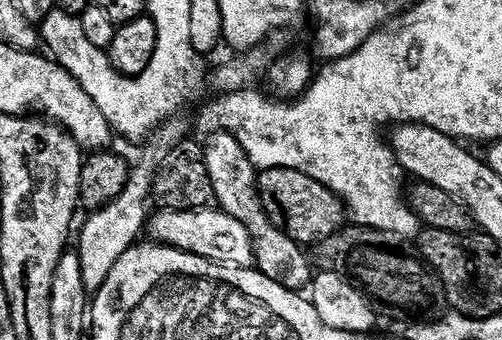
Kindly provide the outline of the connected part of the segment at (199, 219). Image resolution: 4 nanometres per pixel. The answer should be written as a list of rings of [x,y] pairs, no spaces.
[[[216,206],[187,210],[162,208],[154,213],[154,216],[152,213],[147,220],[147,236],[149,232],[150,241],[170,244],[172,248],[178,248],[180,252],[190,252],[227,266],[254,267],[249,231],[243,226],[243,222],[239,222],[239,218],[231,218],[231,214],[221,211]]]

